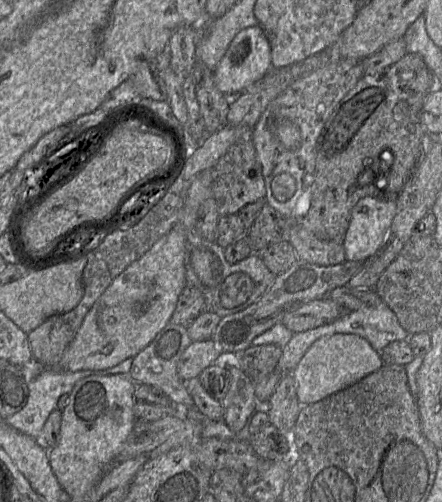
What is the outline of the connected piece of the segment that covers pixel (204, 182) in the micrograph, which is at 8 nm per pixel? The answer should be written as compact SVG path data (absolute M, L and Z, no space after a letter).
M206 169L189 182L189 188L186 189L186 198L184 199L184 208L174 227L161 237L144 256L133 262L113 280L85 316L82 325L66 348L57 367L45 367L34 358L24 366L19 366L22 368L22 373L28 384L45 369L76 372L81 370L104 370L115 367L127 358L134 358L170 323L179 295L186 287L184 260L187 235L196 227L198 211L201 205L211 196L212 174L211 169Z

